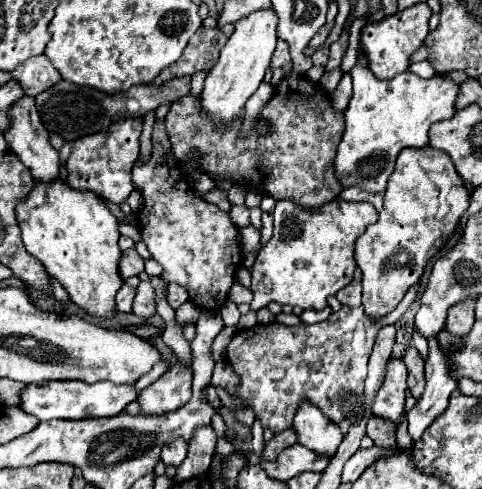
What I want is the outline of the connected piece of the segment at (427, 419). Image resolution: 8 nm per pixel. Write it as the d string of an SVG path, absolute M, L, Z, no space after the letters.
M434 336L434 340L428 342L430 354L426 360L426 390L422 398L416 402L412 410L406 412L408 420L408 434L418 440L422 432L434 422L436 416L440 416L446 410L450 394L456 390L456 380L450 380L450 374L446 372L446 356Z

